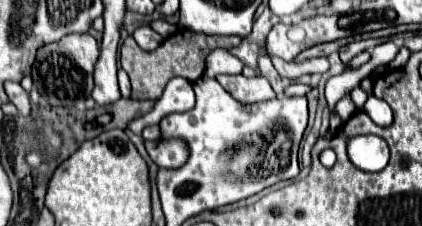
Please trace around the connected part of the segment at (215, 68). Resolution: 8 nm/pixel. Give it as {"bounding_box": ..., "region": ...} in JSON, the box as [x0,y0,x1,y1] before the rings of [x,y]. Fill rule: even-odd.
{"bounding_box":[206,49,242,77],"region":[[[214,49],[206,59],[206,75],[216,77],[218,73],[242,73],[242,61],[234,57],[228,49]]]}

